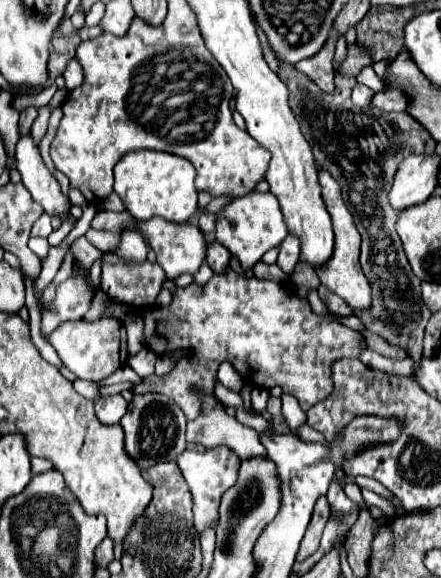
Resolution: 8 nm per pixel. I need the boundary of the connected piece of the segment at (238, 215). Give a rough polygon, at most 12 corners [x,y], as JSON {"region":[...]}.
{"region":[[270,192],[216,212],[216,240],[250,270],[288,230]]}

